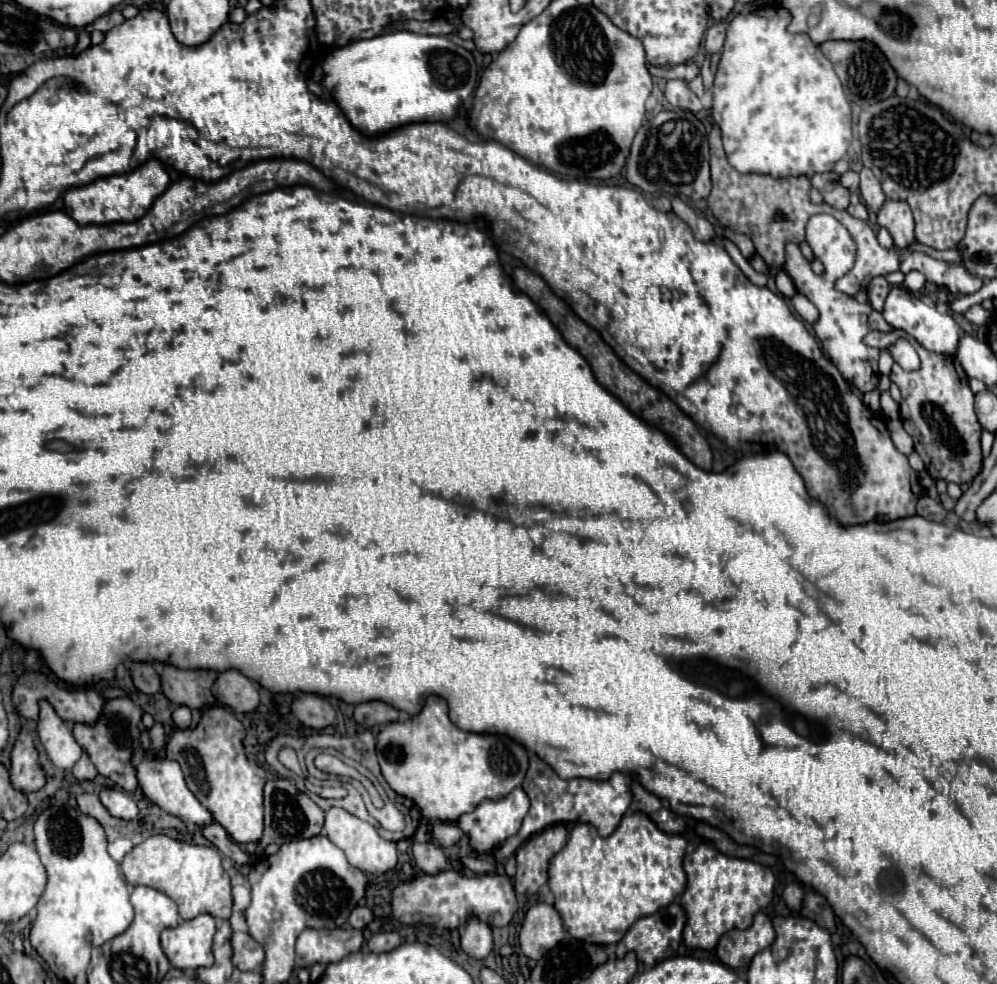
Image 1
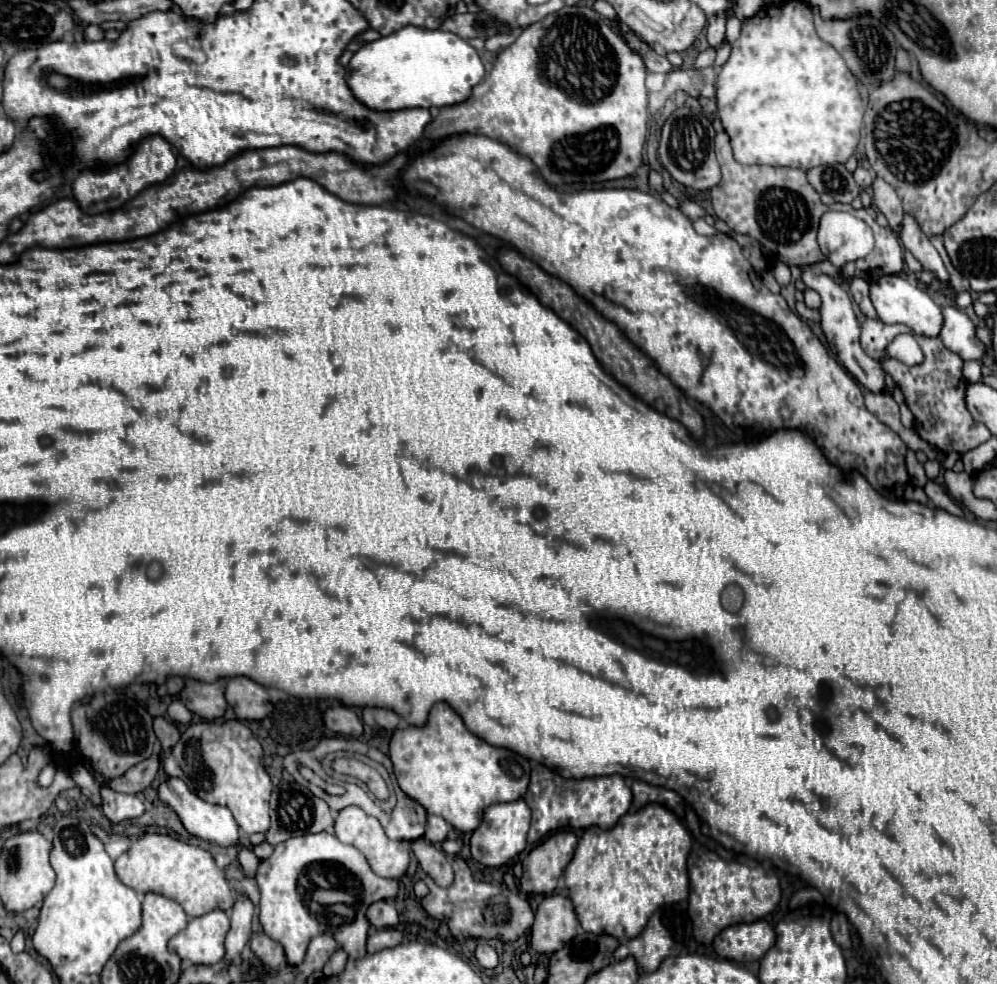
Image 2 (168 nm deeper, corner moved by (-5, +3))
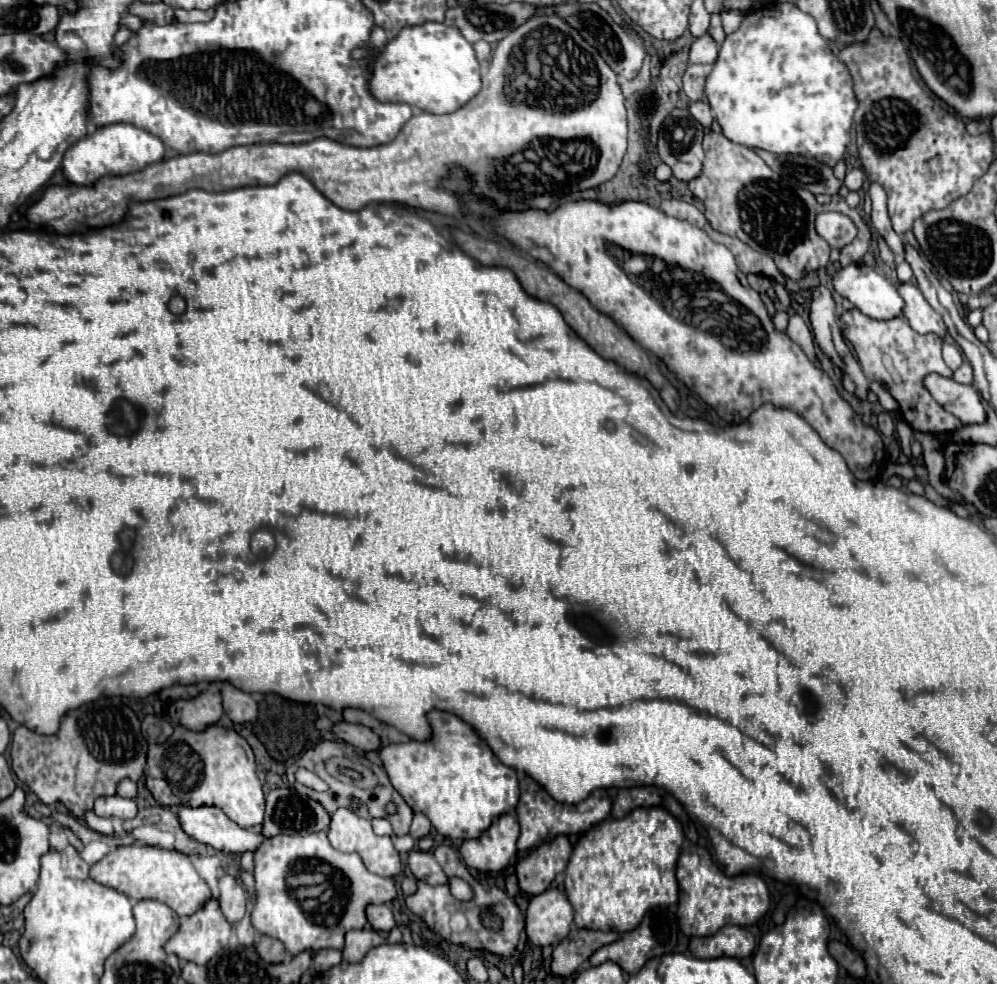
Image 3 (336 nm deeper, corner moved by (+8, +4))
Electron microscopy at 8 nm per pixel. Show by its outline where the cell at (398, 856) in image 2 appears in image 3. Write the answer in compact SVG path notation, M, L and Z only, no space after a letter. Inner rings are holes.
M338 808L332 814L332 822L328 828L328 840L334 848L342 850L342 852L356 852L360 854L362 862L366 864L366 868L378 876L396 876L402 868L400 858L398 858L398 850L394 848L390 836L376 836L372 832L370 820L368 818L360 818L356 816L352 810L348 808Z

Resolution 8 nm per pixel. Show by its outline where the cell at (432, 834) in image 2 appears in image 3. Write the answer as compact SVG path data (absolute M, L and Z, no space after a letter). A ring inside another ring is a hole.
M414 814L414 822L412 822L412 826L410 826L410 836L414 838L414 840L420 840L420 838L424 838L424 836L428 836L430 834L430 820L424 816L424 814Z

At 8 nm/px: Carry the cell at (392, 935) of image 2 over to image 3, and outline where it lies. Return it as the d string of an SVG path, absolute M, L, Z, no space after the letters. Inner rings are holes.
M372 928L350 930L350 932L346 932L346 946L342 950L342 956L348 962L360 962L370 948L380 946L384 942L386 942L384 934L380 934L380 932L372 930Z

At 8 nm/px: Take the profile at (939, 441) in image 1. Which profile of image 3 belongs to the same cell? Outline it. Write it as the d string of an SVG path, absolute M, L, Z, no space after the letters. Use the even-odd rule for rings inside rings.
M856 308L848 310L840 318L840 326L846 340L850 340L850 344L854 346L854 352L858 356L858 362L866 378L888 388L888 392L900 406L902 420L912 430L926 432L926 434L944 434L944 432L956 432L964 426L954 414L946 412L924 386L924 378L930 372L938 372L940 376L952 378L952 370L942 360L944 342L938 340L938 336L930 336L930 334L922 336L914 332L906 318L888 320L888 322L872 320L862 312L858 312Z

